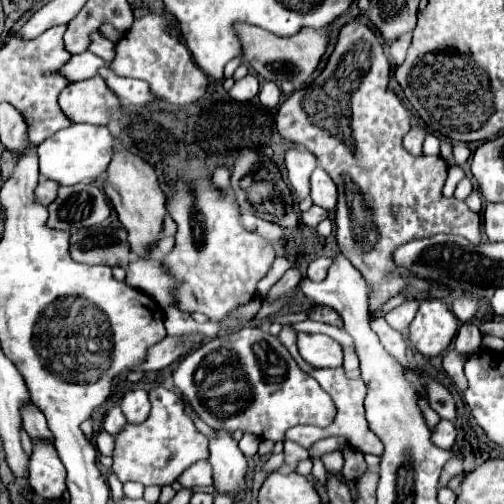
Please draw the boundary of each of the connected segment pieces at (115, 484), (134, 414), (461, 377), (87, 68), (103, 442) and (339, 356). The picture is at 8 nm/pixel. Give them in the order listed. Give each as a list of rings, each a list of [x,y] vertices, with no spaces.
[[[111,469],[109,470],[107,482],[110,487],[111,497],[115,502],[117,502],[124,496],[123,484],[117,479],[117,476]]]
[[[135,389],[135,391],[127,391],[123,395],[121,411],[127,417],[127,423],[131,423],[131,425],[143,423],[149,417],[149,409],[151,409],[151,405],[149,405],[147,391]]]
[[[449,349],[445,353],[445,359],[443,359],[443,369],[447,371],[447,375],[453,379],[453,383],[465,391],[467,389],[467,377],[463,373],[463,363],[465,363],[465,357],[461,357],[455,349]]]
[[[85,51],[81,55],[73,55],[71,61],[63,65],[63,75],[67,75],[67,79],[71,81],[81,81],[81,79],[95,77],[97,71],[105,65],[107,63],[101,57],[97,57],[91,51]]]
[[[103,429],[97,433],[97,439],[95,439],[95,443],[97,443],[97,449],[99,449],[99,453],[101,455],[113,455],[113,451],[115,451],[115,443],[113,443],[113,437],[109,435],[109,433],[105,433]]]
[[[299,333],[299,353],[313,367],[341,367],[343,365],[343,347],[327,335],[309,335]]]

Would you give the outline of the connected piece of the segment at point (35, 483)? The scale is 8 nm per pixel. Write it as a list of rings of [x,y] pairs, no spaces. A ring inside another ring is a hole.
[[[35,443],[29,465],[31,487],[47,501],[61,503],[65,487],[63,463],[51,443]]]

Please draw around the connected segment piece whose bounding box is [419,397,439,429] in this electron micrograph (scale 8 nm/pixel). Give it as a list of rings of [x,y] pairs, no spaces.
[[[421,397],[419,399],[419,405],[421,405],[421,409],[423,409],[423,415],[425,415],[425,419],[427,419],[427,425],[433,429],[437,423],[439,423],[439,415],[429,407],[429,403]]]

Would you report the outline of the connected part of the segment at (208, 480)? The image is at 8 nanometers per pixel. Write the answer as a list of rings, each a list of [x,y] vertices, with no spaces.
[[[207,460],[197,461],[187,471],[183,471],[183,475],[179,477],[179,483],[184,488],[206,488],[213,485],[210,463]]]

